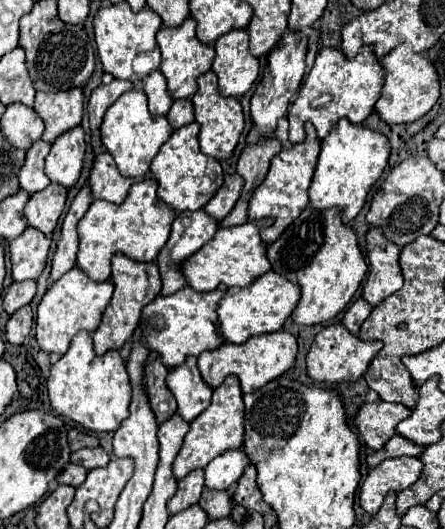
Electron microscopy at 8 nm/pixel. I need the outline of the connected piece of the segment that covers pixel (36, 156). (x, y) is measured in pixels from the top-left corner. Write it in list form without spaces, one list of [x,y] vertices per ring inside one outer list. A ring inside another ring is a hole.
[[[38,139],[26,153],[26,161],[20,171],[20,189],[24,189],[30,195],[50,185],[50,179],[46,179],[44,173],[44,159],[50,153],[50,147],[52,147],[50,143]]]

